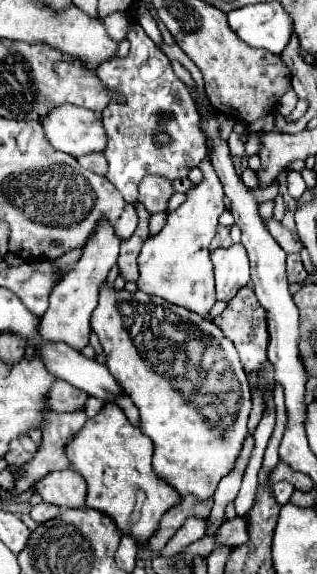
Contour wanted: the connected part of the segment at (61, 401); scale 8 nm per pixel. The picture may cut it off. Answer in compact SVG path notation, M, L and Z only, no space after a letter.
M55 379L49 389L49 395L47 395L47 405L53 411L73 411L73 409L83 409L85 399L87 399L85 391L73 387L61 379Z

